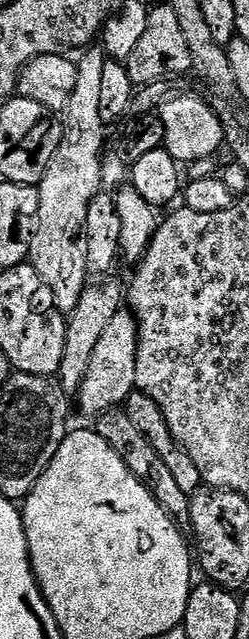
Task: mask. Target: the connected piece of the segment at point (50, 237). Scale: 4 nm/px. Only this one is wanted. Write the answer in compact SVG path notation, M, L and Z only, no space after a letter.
M100 48L79 55L78 80L66 107L68 119L65 117L62 122L64 135L38 187L40 207L28 249L28 262L44 282L44 290L52 293L51 305L65 316L78 304L90 278L83 236L86 208L90 208L90 200L102 190L100 177L104 174L106 123L102 120L101 89L105 61L106 55Z

